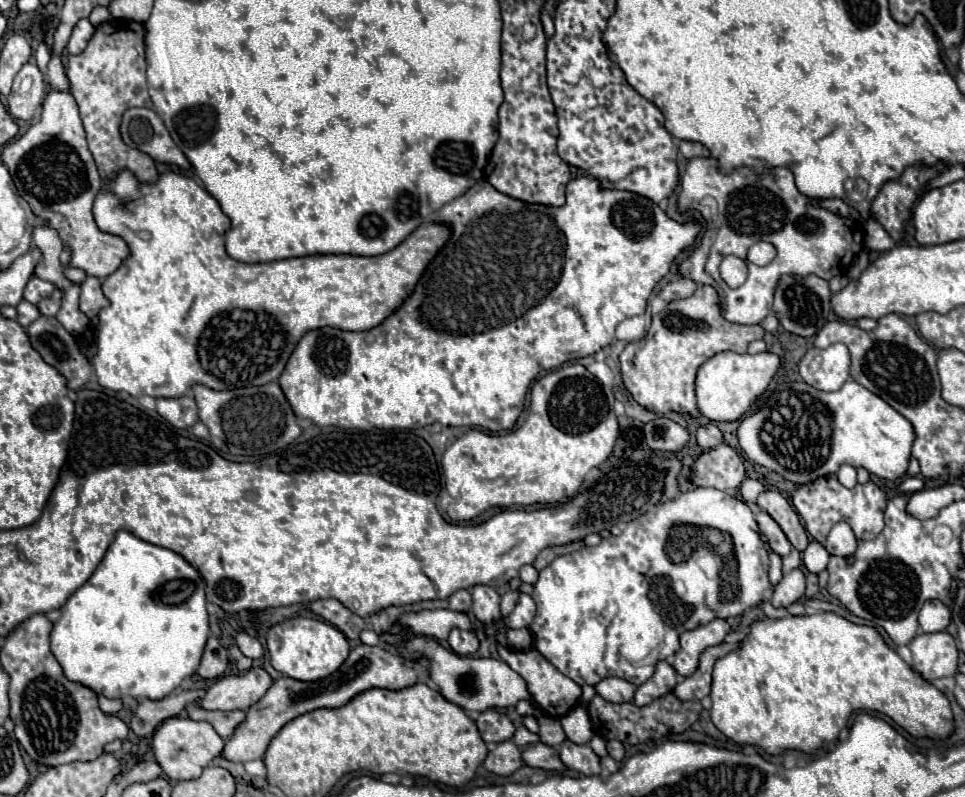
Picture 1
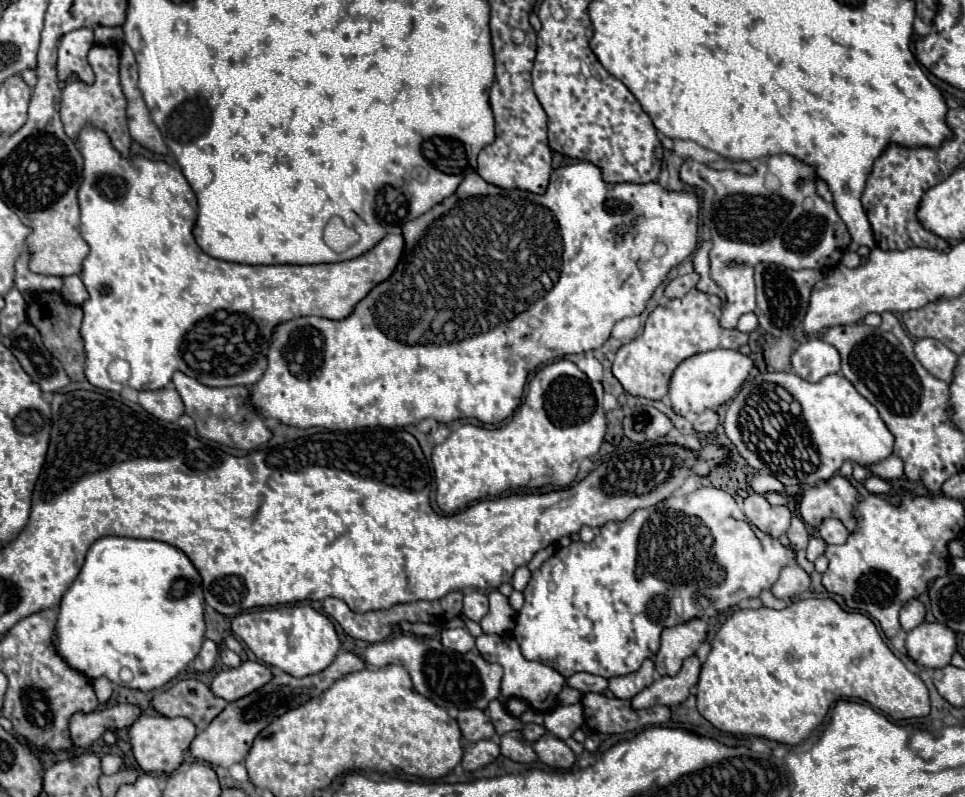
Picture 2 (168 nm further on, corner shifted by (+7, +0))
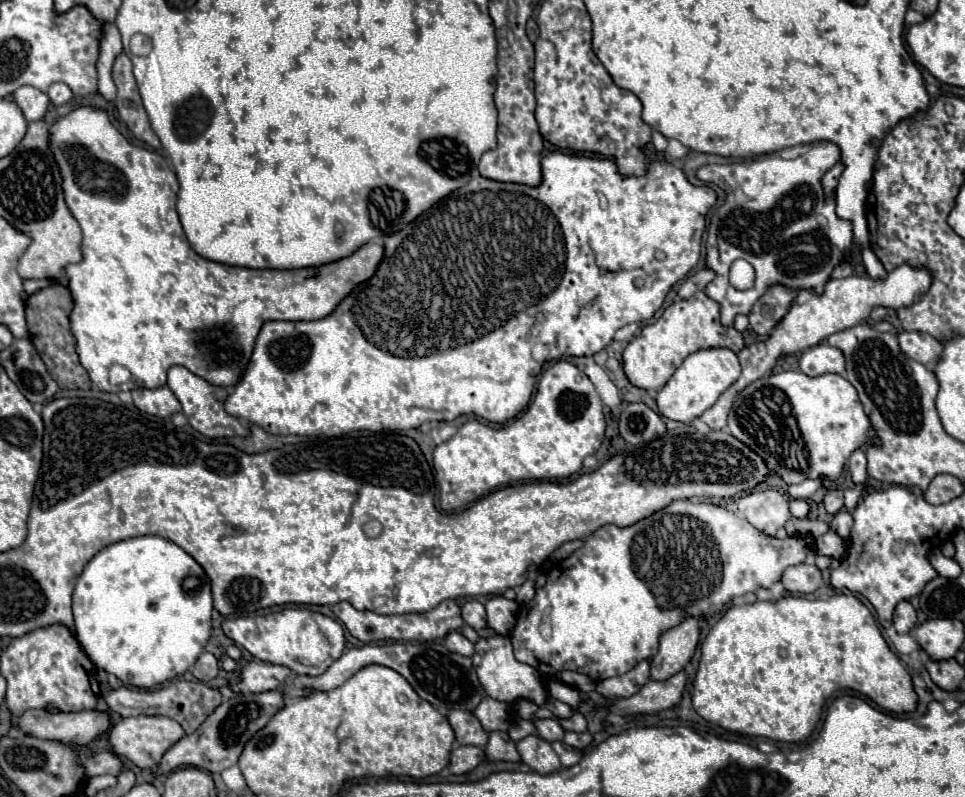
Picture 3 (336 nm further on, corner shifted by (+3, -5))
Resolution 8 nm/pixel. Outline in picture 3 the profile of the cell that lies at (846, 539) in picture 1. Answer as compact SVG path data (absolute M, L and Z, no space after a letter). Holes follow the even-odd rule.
M847 510L837 512L837 514L833 516L833 520L831 520L831 528L833 528L841 538L849 538L851 526L853 526L853 516L851 516L851 512L847 512Z

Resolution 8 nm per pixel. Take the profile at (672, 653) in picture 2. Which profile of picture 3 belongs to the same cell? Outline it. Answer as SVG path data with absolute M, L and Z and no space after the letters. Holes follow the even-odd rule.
M685 618L685 622L661 634L659 652L653 658L657 662L653 680L665 680L683 670L683 666L691 660L699 642L699 624L695 618Z

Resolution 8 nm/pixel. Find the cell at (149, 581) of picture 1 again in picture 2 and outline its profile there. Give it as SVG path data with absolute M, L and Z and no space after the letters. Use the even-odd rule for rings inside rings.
M101 537L91 545L77 579L73 581L73 585L67 589L67 593L61 599L57 625L55 625L55 633L53 633L53 645L69 667L77 669L79 673L83 673L89 679L107 677L111 683L117 683L117 685L129 687L129 689L139 689L139 691L161 689L165 683L169 683L173 677L177 677L193 661L193 657L197 657L203 639L205 639L203 591L201 591L201 577L197 575L197 569L193 567L193 563L187 559L187 555L183 551L179 551L173 545L167 545L161 541L149 541L149 539L129 539L129 537Z

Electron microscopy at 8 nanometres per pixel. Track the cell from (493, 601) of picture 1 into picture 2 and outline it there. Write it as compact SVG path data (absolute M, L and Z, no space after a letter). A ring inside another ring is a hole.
M469 591L463 599L463 615L473 619L475 623L479 623L485 613L489 611L489 601L487 601L487 595L481 593L481 591Z

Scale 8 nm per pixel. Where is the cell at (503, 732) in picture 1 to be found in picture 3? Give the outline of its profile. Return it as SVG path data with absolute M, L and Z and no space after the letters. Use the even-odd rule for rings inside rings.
M449 710L447 716L453 732L455 732L455 740L459 744L473 744L483 748L487 744L487 732L481 728L479 720L465 710Z

